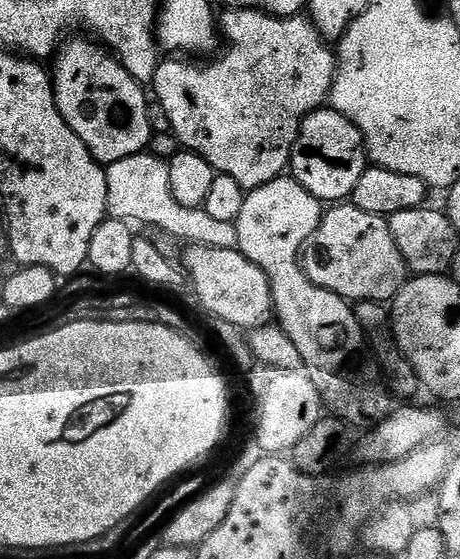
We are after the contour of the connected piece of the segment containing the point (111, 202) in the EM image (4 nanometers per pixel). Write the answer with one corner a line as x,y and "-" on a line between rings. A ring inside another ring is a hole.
149,152
128,156
113,163
106,176
106,185
106,208
115,218
121,218
131,224
143,222
146,226
155,226
158,232
174,240
179,238
182,244
237,247
234,223
217,222
201,208
184,208
176,204
176,198
172,196
172,186
168,184
166,162
155,158

